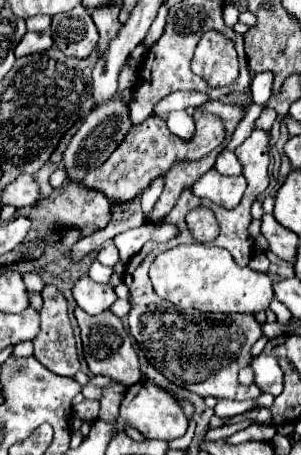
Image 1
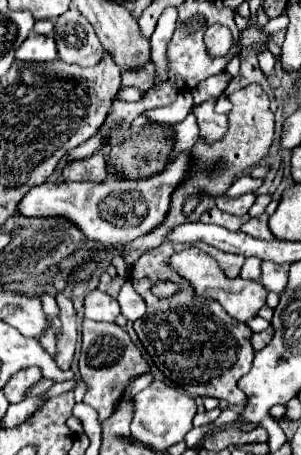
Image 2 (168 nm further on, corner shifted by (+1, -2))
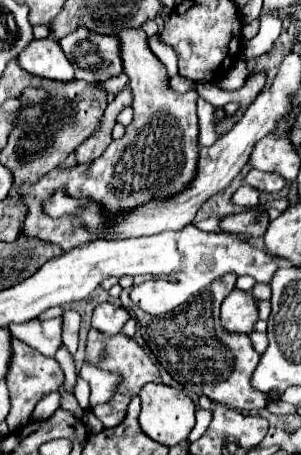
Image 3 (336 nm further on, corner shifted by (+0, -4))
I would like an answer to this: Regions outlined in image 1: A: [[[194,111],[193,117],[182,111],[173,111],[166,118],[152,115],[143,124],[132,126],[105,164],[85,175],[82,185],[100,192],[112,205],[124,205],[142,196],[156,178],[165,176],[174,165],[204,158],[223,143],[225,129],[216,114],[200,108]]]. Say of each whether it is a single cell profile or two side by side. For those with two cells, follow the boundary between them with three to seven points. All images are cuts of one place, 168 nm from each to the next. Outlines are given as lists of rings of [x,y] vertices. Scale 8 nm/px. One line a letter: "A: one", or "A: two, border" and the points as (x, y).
A: two, border (193, 116), (194, 131), (187, 140), (172, 133), (166, 127), (165, 118)

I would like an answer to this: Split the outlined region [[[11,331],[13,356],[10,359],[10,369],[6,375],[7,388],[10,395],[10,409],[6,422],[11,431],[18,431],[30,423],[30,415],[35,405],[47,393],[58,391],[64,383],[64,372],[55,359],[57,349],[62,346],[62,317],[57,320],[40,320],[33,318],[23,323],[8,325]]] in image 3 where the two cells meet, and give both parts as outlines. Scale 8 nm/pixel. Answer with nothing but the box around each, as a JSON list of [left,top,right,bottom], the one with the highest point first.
[[8,317,62,357],[6,338,64,431]]

